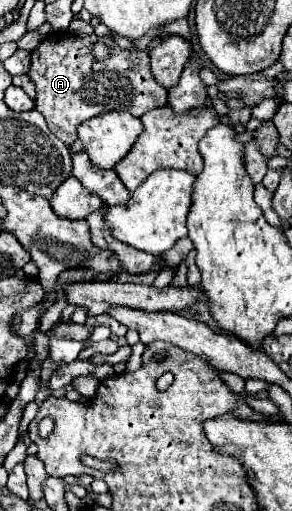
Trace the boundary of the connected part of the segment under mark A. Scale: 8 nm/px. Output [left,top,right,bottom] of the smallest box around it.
[29,32,167,146]

